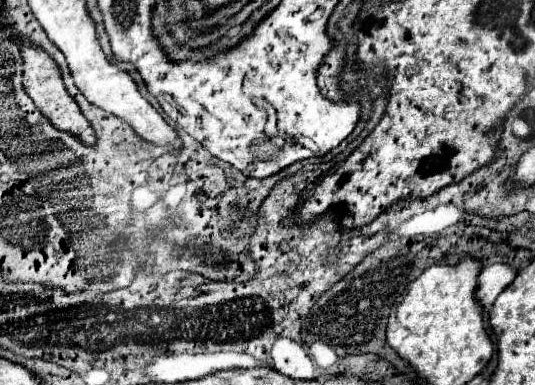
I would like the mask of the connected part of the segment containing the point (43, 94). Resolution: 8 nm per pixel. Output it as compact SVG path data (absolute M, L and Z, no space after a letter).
M23 41L19 47L21 47L21 57L23 57L23 89L33 99L35 107L43 113L43 117L47 117L47 121L55 129L79 137L83 141L83 145L93 145L95 143L95 133L93 133L91 125L87 123L87 119L83 117L83 113L79 111L77 103L67 93L57 61L45 49L41 49L35 43Z

